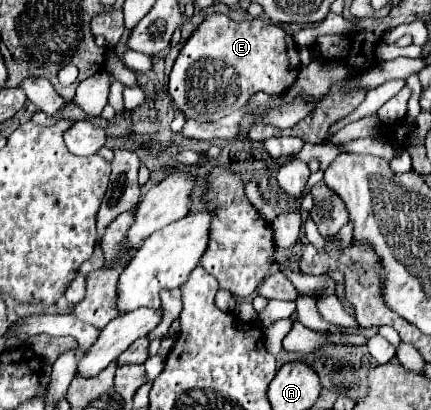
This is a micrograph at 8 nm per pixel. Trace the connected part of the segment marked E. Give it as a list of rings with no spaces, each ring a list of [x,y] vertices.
[[[207,16],[203,24],[193,32],[193,36],[183,44],[181,54],[173,66],[171,78],[169,78],[169,96],[173,98],[173,104],[185,112],[191,114],[197,122],[213,122],[223,118],[223,114],[231,114],[231,110],[239,110],[247,104],[247,100],[257,92],[267,92],[271,96],[283,94],[289,90],[291,82],[295,82],[299,74],[301,62],[295,48],[293,38],[281,30],[279,26],[271,24],[265,18],[245,20],[245,22],[233,22],[227,16]]]

